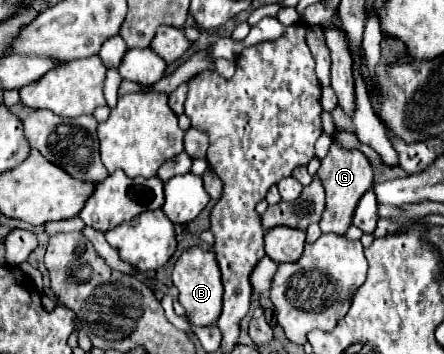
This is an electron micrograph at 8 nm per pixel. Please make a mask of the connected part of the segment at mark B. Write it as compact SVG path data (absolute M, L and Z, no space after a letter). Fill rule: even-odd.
M190 247L180 255L174 265L172 281L180 291L180 305L186 309L186 317L196 327L208 327L218 321L222 313L222 281L216 257L212 251L204 251L202 247Z

